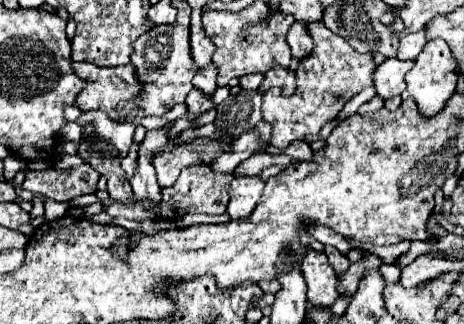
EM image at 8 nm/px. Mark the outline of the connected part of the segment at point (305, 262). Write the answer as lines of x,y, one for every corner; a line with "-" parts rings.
308,250
300,262
300,268
308,284
308,302
312,306
322,306
322,308
332,306
338,298
338,292
336,292
338,278
326,254

